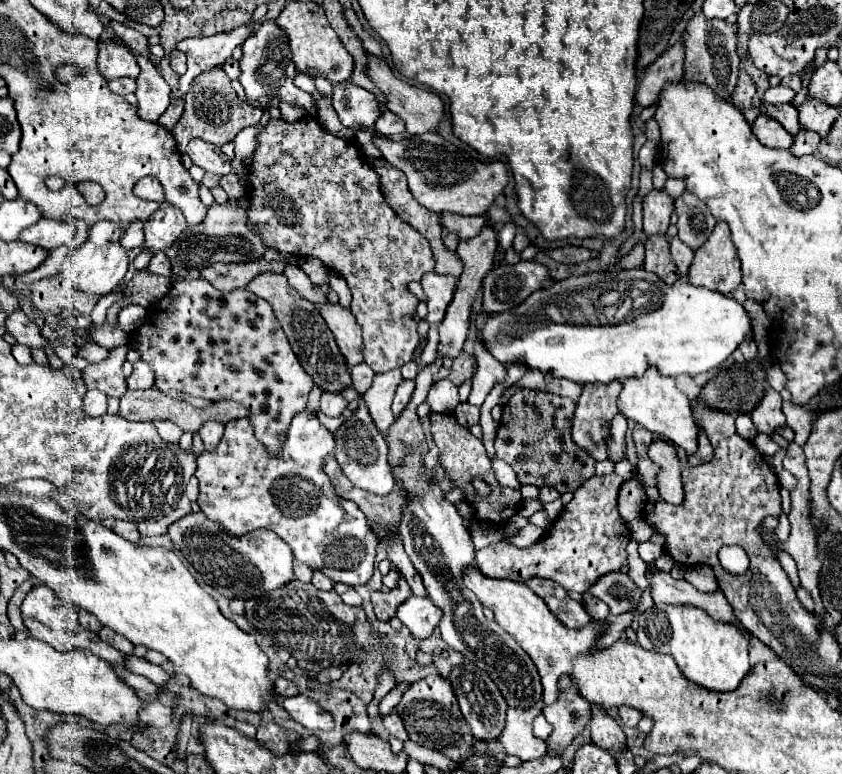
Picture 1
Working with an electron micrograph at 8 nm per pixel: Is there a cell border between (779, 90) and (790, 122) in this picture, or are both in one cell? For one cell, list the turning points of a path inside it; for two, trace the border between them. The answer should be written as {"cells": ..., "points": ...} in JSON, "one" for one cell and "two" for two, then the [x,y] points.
{"cells":"two","points":[[764,103],[779,105],[788,104],[792,102]]}

